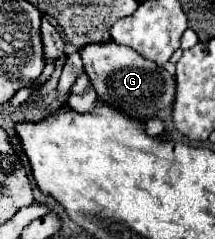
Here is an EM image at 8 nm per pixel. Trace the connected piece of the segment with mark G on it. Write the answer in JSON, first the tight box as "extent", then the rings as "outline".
{"extent":[81,41,175,119],"outline":[[[115,41],[85,45],[81,51],[85,73],[89,75],[99,99],[117,105],[119,109],[131,113],[133,117],[151,119],[161,109],[173,103],[175,97],[175,79],[159,65],[135,53],[131,47],[117,45]]]}

